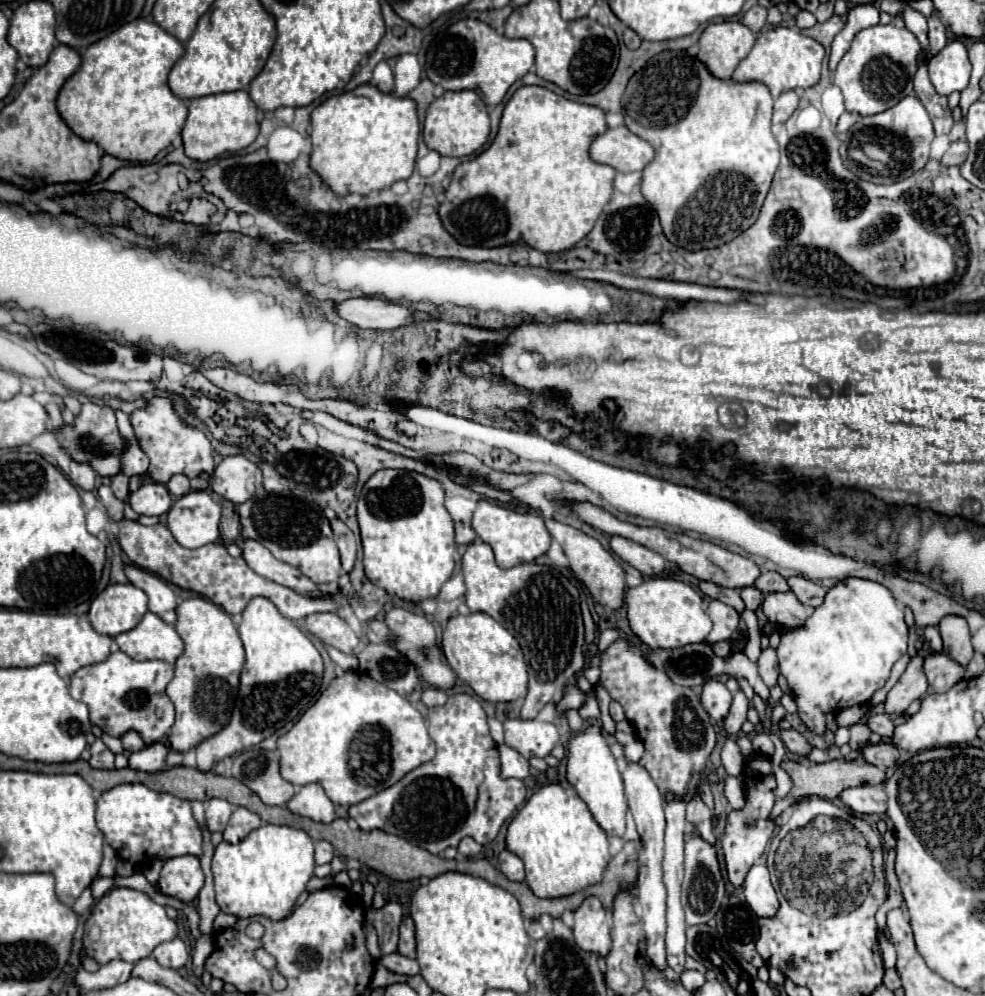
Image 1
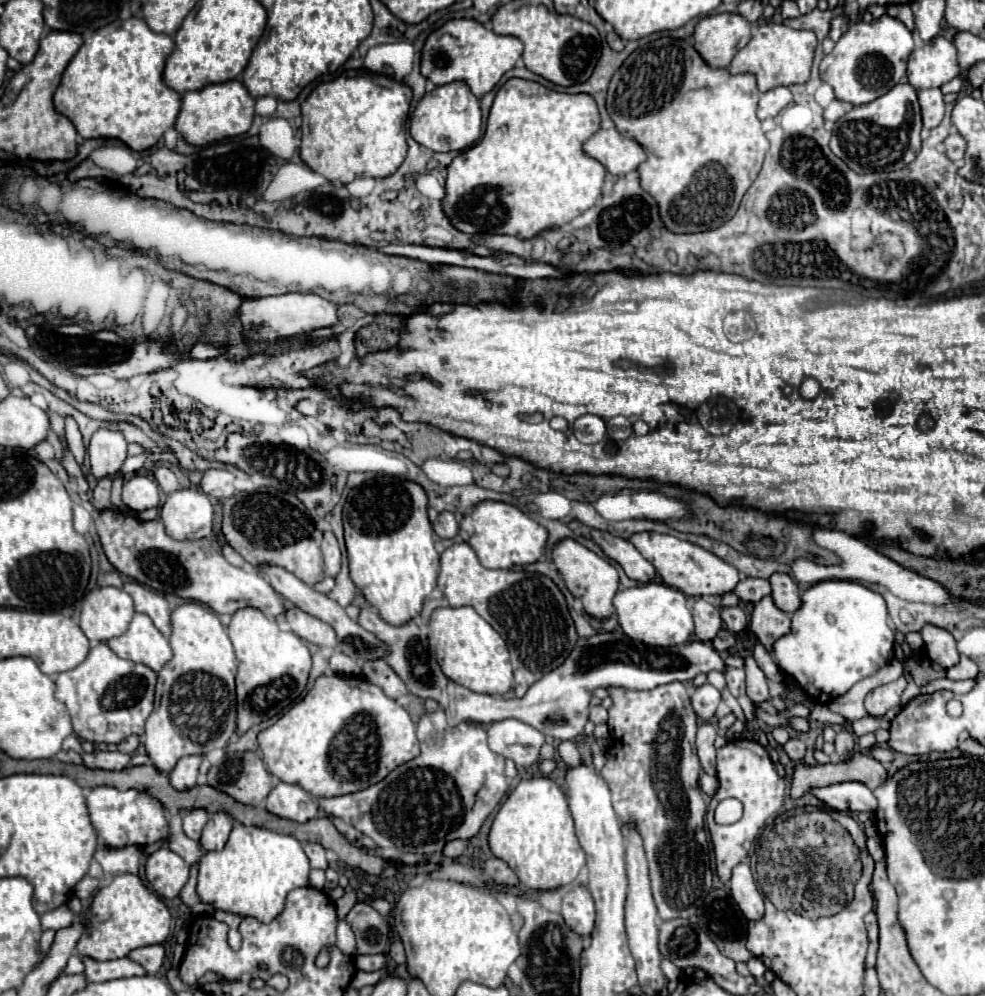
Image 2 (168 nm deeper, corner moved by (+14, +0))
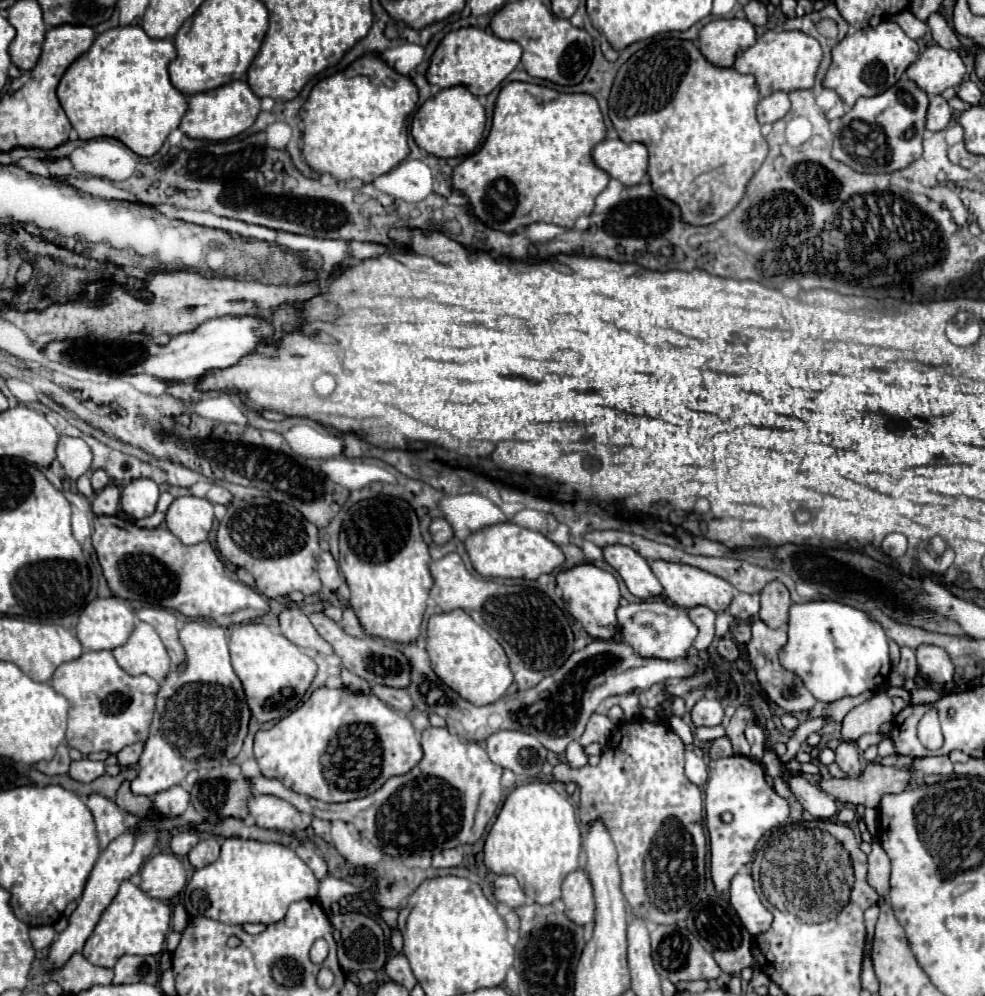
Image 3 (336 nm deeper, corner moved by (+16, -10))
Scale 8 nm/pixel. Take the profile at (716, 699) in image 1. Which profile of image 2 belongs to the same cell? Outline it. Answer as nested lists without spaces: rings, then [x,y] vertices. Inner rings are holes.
[[[704,683],[704,685],[696,687],[690,701],[692,701],[696,715],[704,721],[710,721],[716,715],[716,709],[720,703],[720,691],[716,687],[712,687],[710,683]]]

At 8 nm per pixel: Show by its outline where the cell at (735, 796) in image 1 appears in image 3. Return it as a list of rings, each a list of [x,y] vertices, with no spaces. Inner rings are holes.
[[[686,747],[686,767],[684,767],[684,773],[698,787],[702,787],[706,783],[706,779],[708,779],[708,763],[706,763],[706,759],[698,757],[692,751],[692,747]]]

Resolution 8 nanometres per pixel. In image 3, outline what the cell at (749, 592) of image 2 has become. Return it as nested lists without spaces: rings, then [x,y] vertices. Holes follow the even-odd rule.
[[[738,593],[728,607],[728,613],[734,619],[740,619],[740,621],[756,617],[758,611],[760,611],[760,597],[758,595],[748,595],[748,593]]]

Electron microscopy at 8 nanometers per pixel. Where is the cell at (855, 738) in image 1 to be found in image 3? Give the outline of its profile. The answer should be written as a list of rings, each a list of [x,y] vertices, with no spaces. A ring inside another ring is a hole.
[[[842,741],[836,749],[836,765],[848,773],[850,777],[858,777],[862,775],[862,755],[856,747],[856,743],[850,741]]]

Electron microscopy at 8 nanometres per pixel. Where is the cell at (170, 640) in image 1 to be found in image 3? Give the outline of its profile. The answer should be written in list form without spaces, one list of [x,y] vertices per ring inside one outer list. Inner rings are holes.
[[[138,623],[128,643],[116,647],[114,657],[118,665],[130,675],[148,673],[152,679],[162,681],[170,671],[170,657],[156,635],[156,631],[148,623]]]

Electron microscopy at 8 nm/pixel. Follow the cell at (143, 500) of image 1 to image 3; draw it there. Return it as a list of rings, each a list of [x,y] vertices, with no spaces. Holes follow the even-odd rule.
[[[134,479],[120,493],[120,505],[132,519],[150,517],[156,511],[158,485],[152,479]]]

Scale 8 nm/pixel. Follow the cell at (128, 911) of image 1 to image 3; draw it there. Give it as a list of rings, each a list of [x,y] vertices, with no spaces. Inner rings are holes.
[[[122,881],[118,895],[110,903],[110,907],[102,913],[98,925],[88,937],[82,955],[92,965],[100,967],[114,967],[120,955],[156,955],[164,949],[162,945],[170,927],[170,917],[172,911],[164,901],[148,897],[130,881]]]

